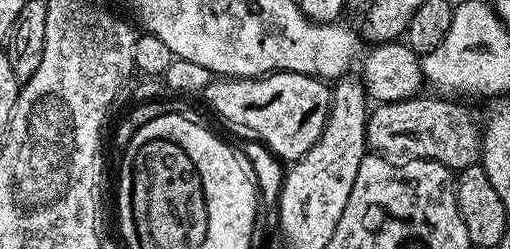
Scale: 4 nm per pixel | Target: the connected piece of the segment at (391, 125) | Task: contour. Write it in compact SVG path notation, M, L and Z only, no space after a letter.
M415 96L405 98L403 102L383 102L375 105L369 111L366 119L366 144L371 151L381 152L394 160L407 158L431 158L442 162L449 170L455 172L475 165L479 161L482 152L482 131L480 122L470 115L466 106L458 102L449 102L449 97L434 96L438 98L422 98Z

